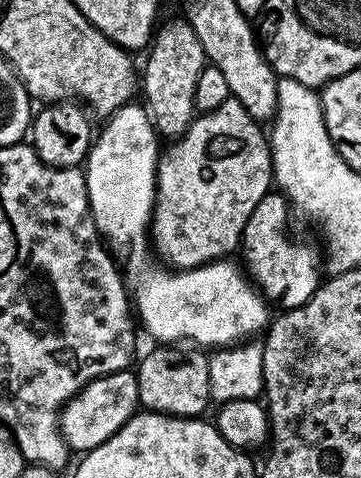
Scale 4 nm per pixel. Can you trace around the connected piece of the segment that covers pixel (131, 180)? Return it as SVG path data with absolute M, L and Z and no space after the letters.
M138 104L123 105L102 122L103 130L100 133L98 130L85 158L87 198L95 225L99 228L99 236L117 258L125 274L125 284L133 298L134 312L141 325L143 320L148 335L159 340L156 342L194 343L199 347L230 347L246 342L254 338L251 337L254 333L262 334L269 324L268 302L264 294L249 280L248 274L238 264L235 266L231 259L213 261L210 265L202 265L196 269L176 271L160 264L149 244L149 230L155 211L155 166L159 163L161 141L146 108Z

